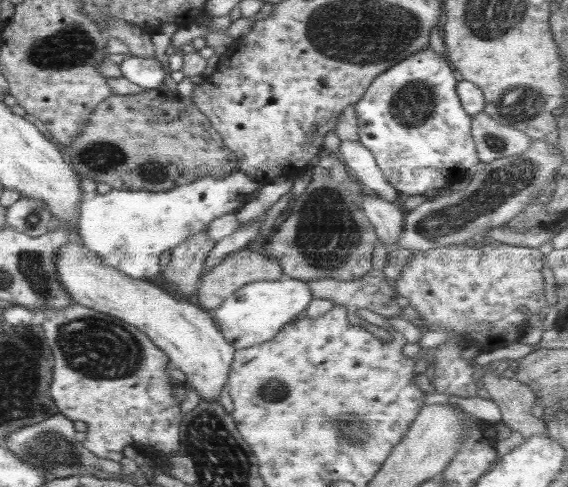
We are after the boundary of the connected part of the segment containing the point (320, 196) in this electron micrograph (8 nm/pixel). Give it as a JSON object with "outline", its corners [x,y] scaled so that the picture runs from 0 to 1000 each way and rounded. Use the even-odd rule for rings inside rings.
{"outline":[[[579,320],[560,322],[562,324],[558,324],[558,329],[562,329],[562,333],[558,333],[558,337],[555,337],[555,345],[551,345],[551,366],[537,386],[537,394],[519,407],[514,439],[509,441],[507,448],[493,460],[482,485],[474,491],[477,493],[477,497],[472,499],[474,517],[468,520],[474,528],[491,536],[491,542],[496,546],[498,563],[518,573],[535,575],[540,579],[544,579],[544,575],[562,575],[569,571],[583,571],[586,575],[599,577],[625,575],[636,571],[639,565],[644,565],[646,559],[650,559],[657,548],[658,509],[665,497],[653,454],[646,448],[646,444],[643,444],[643,437],[639,437],[639,417],[634,415],[637,398],[646,396],[648,392],[641,392],[641,382],[632,374],[632,370],[625,372],[618,368],[618,361],[613,361],[613,339],[606,337],[604,329],[586,329],[586,324],[579,324]]]}

